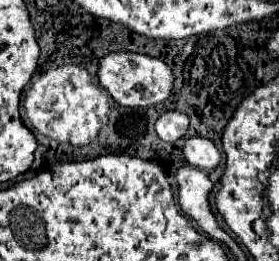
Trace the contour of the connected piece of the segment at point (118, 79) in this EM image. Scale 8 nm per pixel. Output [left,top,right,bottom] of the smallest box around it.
[99,52,173,106]

